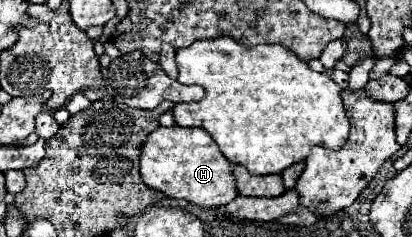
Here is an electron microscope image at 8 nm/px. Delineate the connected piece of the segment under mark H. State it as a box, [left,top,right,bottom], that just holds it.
[141,127,237,207]

